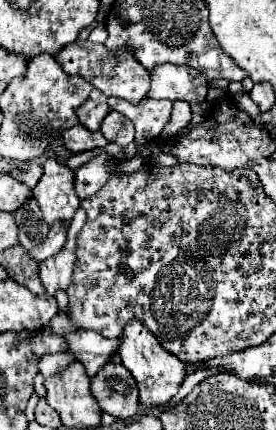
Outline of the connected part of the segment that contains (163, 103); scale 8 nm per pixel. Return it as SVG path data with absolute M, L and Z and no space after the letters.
M111 96L107 100L111 110L117 110L125 114L135 124L135 144L145 146L153 138L159 136L159 132L165 128L171 116L173 104L169 100L141 100L141 104L129 104L127 100L121 100L117 96Z

